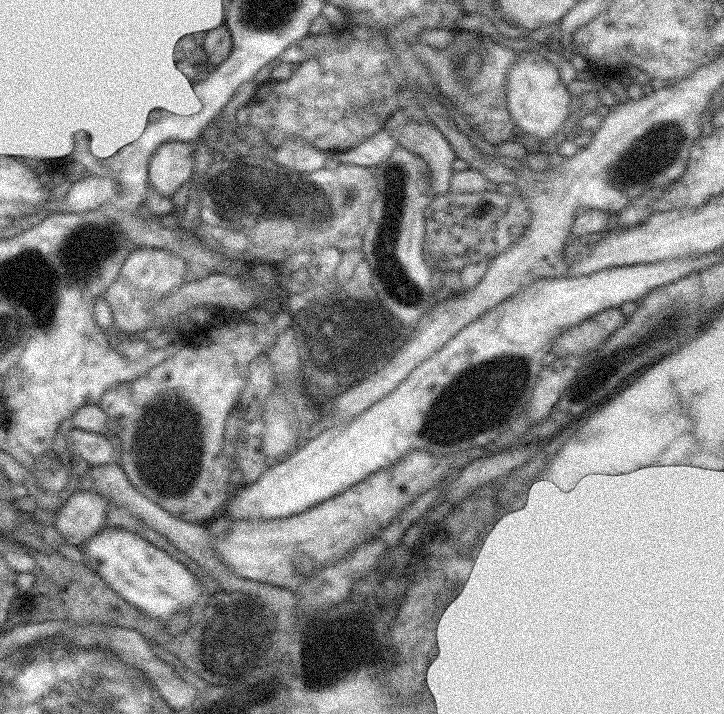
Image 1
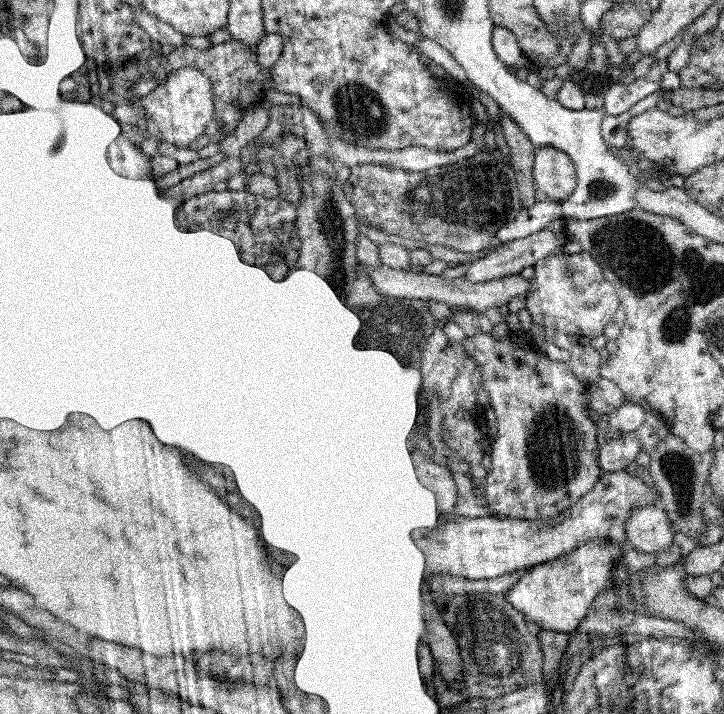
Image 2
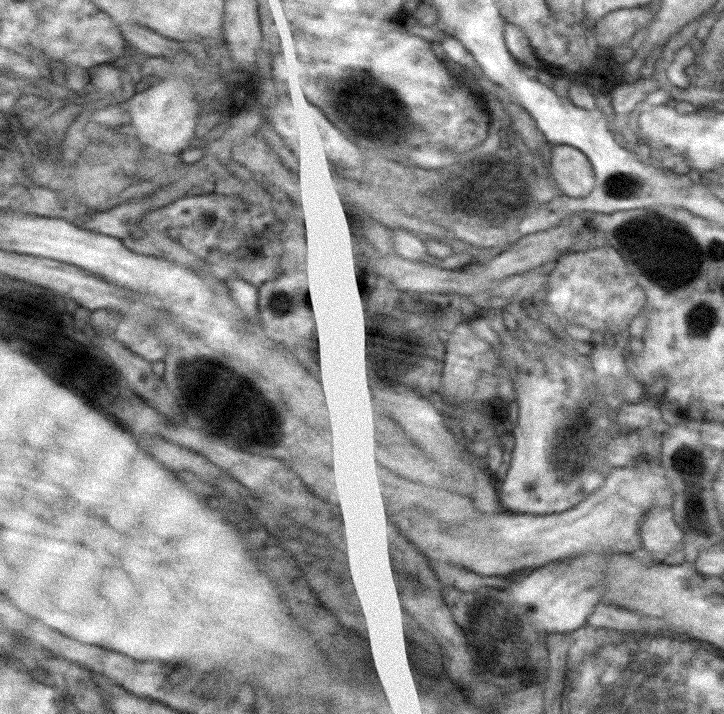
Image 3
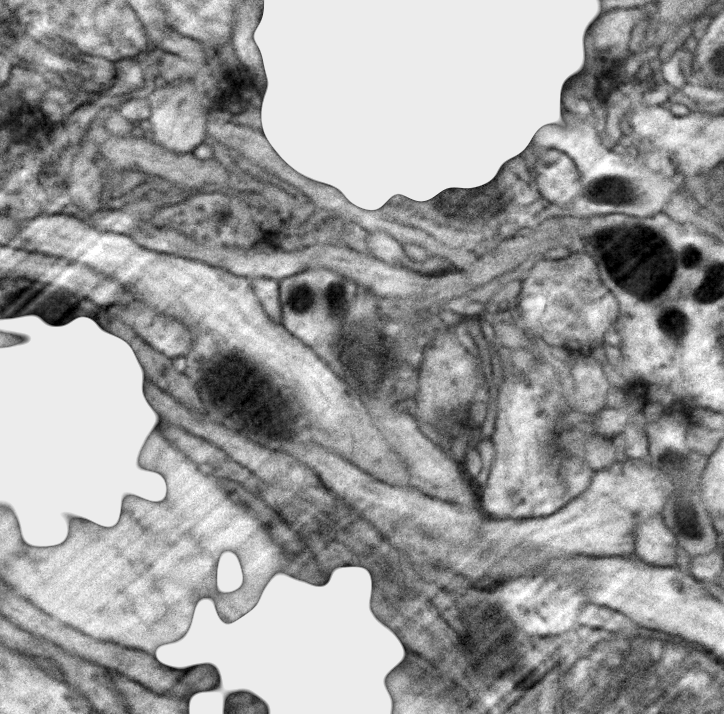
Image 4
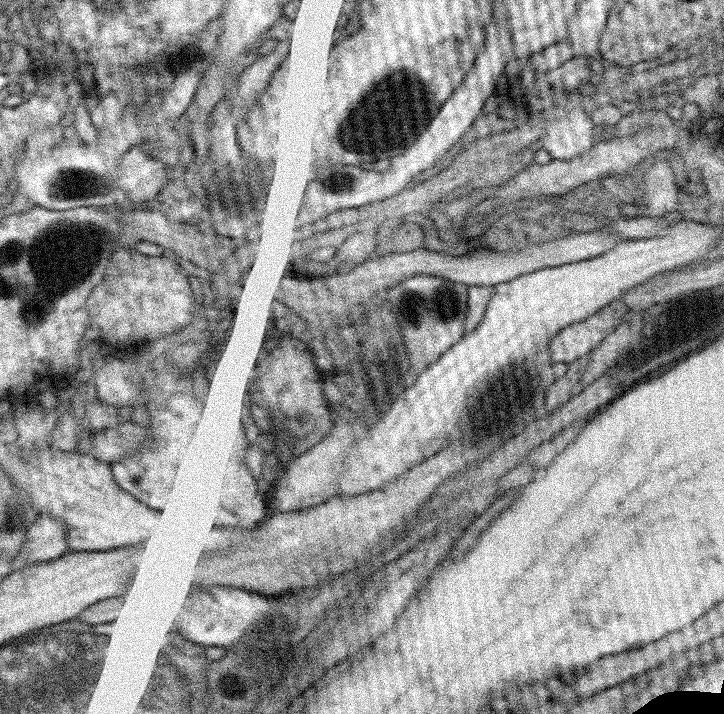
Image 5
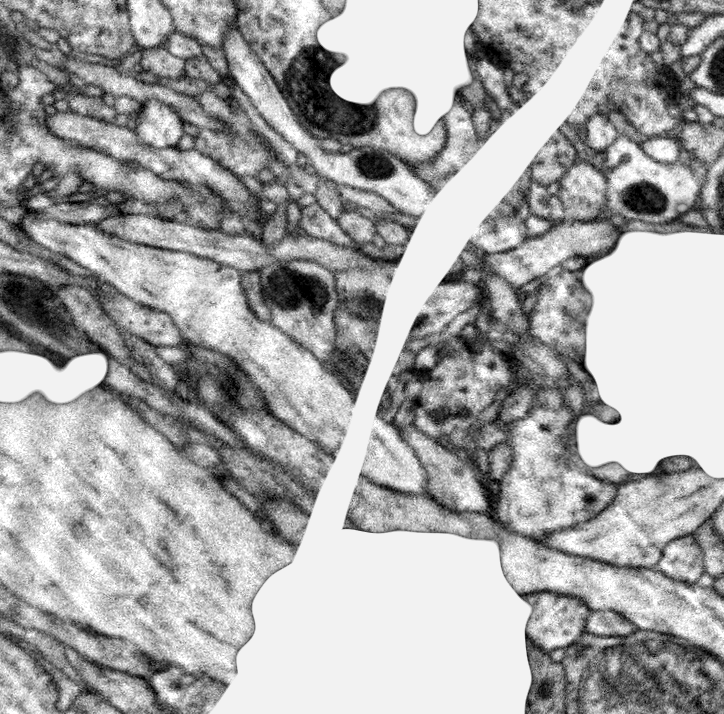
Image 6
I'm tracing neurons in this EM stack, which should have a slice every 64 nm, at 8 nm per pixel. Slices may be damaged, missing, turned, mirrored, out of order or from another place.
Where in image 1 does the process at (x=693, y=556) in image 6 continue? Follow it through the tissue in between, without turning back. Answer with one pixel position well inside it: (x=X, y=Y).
(x=86, y=511)

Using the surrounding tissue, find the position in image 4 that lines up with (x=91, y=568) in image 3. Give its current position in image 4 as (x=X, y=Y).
(x=112, y=563)

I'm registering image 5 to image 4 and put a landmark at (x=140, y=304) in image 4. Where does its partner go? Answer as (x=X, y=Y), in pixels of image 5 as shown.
(x=602, y=310)

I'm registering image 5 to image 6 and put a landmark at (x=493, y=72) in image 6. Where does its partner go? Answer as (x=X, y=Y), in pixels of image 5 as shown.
(x=186, y=76)

